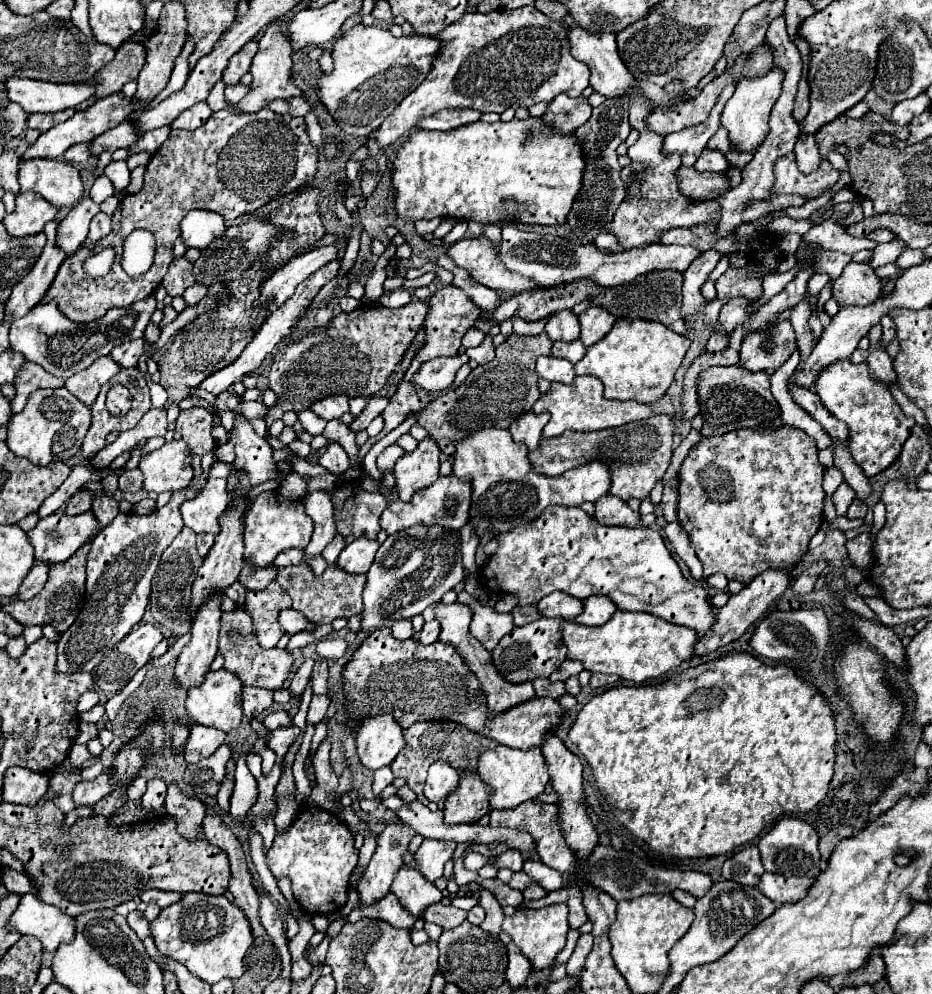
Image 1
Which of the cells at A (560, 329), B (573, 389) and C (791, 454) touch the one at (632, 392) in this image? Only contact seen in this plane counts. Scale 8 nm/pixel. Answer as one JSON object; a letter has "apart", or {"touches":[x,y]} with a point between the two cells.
{"A":{"touches":[579,325]},"B":{"touches":[612,398]},"C":"apart"}

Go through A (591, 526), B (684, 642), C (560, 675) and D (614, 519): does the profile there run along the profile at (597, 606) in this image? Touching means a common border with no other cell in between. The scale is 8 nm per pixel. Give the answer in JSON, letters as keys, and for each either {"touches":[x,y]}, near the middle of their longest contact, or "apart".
{"A":{"touches":[603,595]},"B":{"touches":[595,626]},"C":"apart","D":"apart"}

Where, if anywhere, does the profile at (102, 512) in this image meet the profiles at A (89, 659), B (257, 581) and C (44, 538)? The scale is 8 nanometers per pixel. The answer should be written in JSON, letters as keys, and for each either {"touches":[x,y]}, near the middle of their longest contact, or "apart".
{"A":{"touches":[109,523]},"B":"apart","C":{"touches":[95,519]}}

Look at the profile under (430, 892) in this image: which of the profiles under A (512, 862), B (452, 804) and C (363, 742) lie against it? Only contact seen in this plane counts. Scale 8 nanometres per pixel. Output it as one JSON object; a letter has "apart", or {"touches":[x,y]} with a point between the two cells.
{"A":"apart","B":"apart","C":"apart"}

